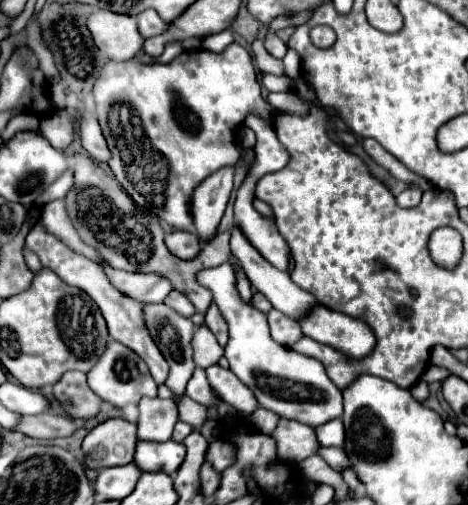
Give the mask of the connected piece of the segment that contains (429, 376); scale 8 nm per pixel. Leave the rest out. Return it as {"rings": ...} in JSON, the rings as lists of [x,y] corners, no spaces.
{"rings":[[[429,365],[427,371],[421,376],[421,380],[430,384],[435,381],[445,380],[449,375],[451,375],[451,371],[447,371],[443,367],[437,367],[437,365]]]}

